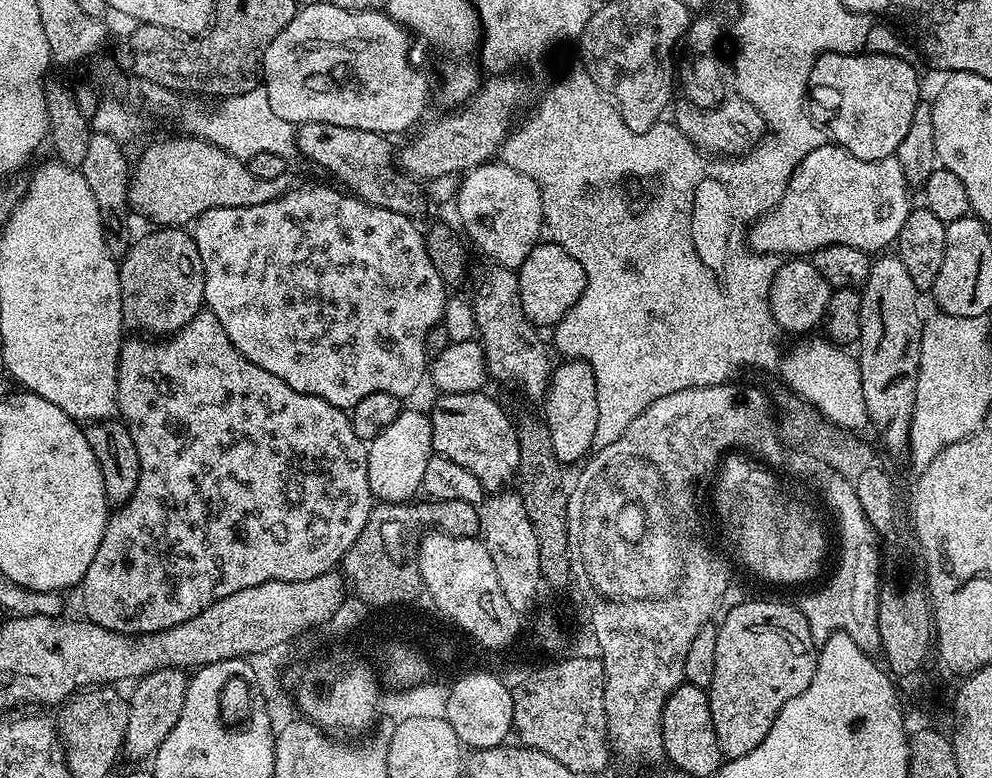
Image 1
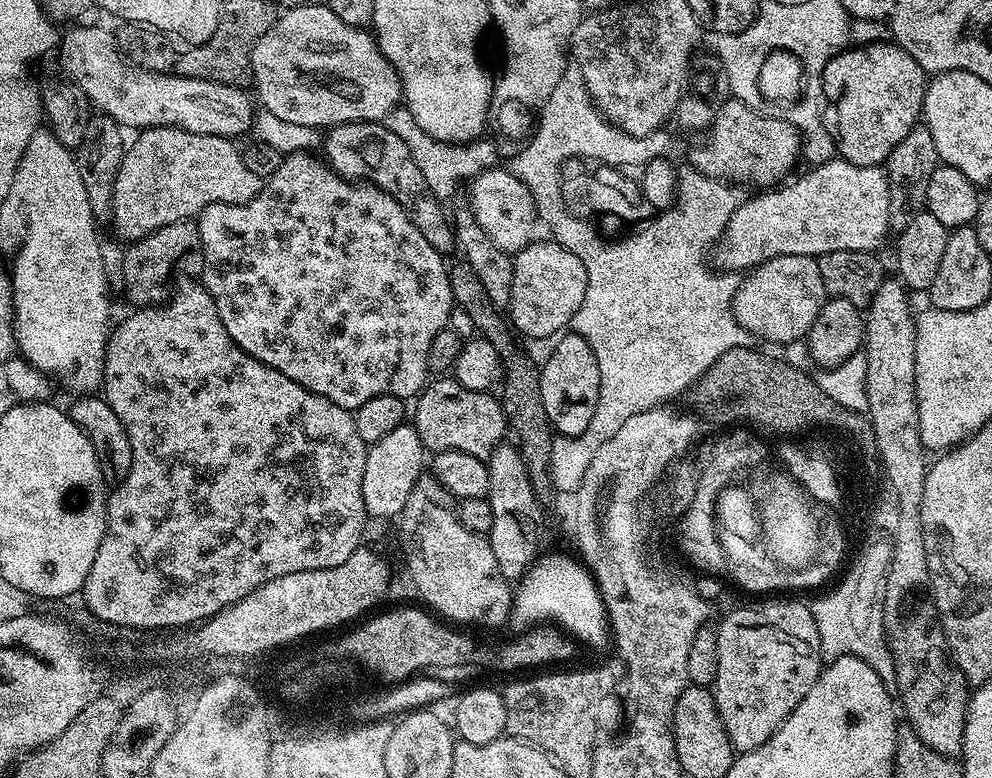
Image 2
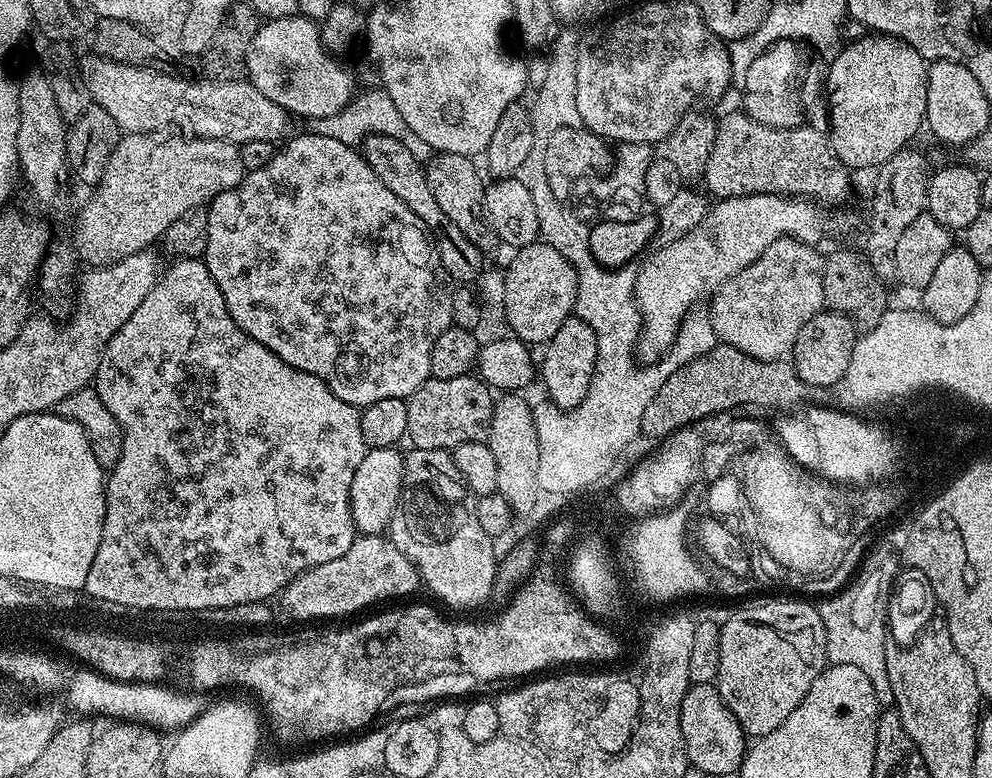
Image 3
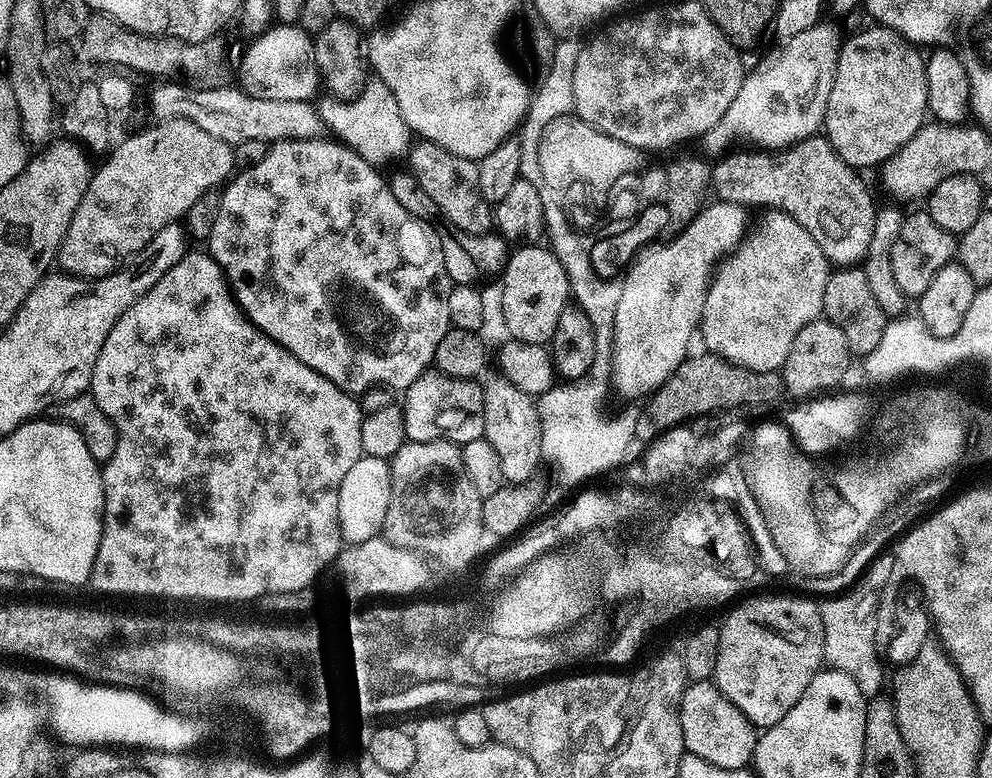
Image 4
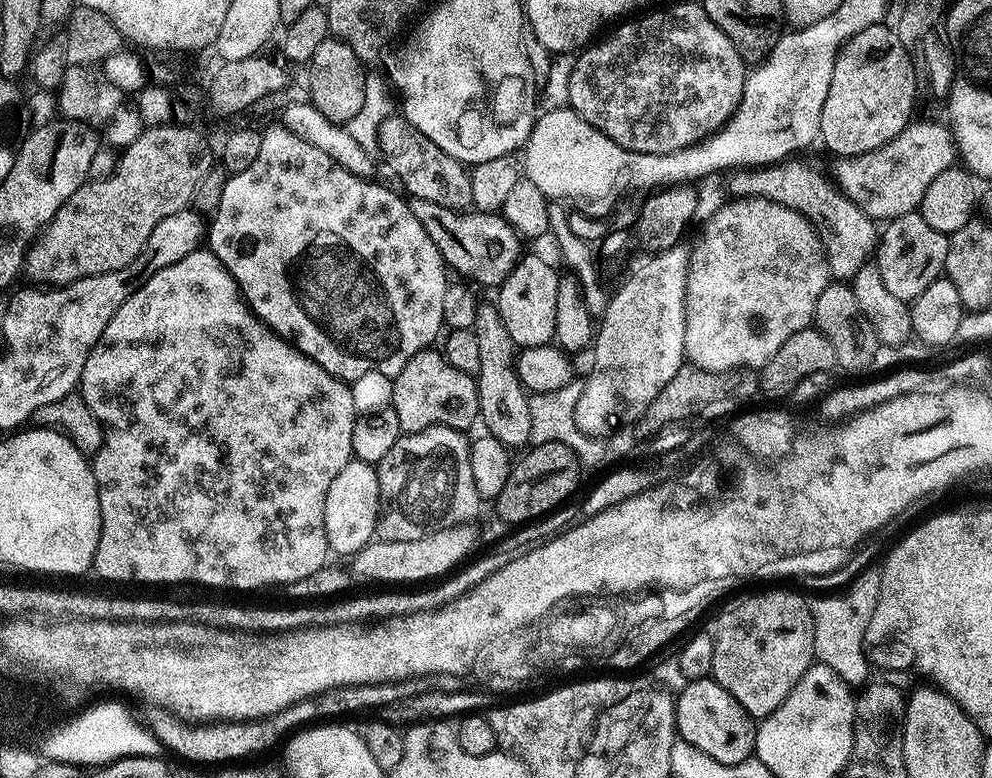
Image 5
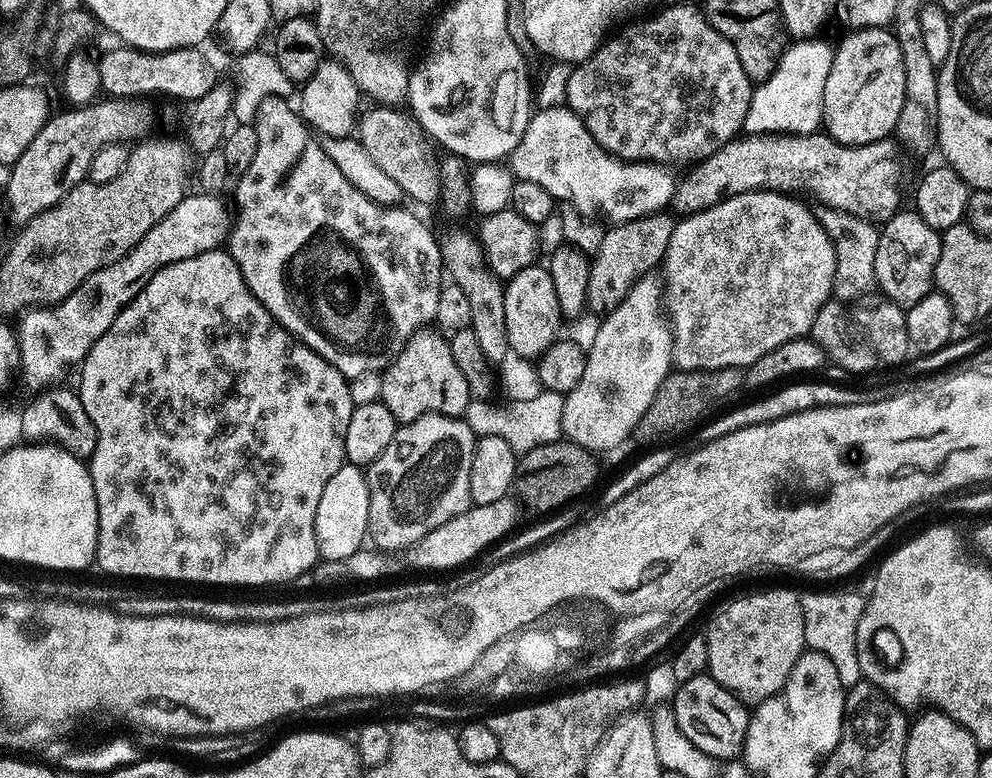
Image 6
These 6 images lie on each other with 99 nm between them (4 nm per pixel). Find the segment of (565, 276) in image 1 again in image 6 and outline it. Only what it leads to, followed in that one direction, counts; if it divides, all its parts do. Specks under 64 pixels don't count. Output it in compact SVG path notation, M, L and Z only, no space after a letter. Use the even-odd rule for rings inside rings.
M534 263L526 270L518 270L518 274L504 284L504 301L509 349L525 357L538 358L557 340L559 332L556 331L562 323L554 278L550 278L547 267Z

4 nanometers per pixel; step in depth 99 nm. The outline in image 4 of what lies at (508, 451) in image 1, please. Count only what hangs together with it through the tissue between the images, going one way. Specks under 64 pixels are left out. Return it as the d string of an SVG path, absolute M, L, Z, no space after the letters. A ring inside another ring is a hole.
M425 370L411 386L403 389L402 407L406 422L406 437L411 442L430 442L431 440L449 439L463 442L469 437L484 435L484 385L476 380L455 380L435 370Z

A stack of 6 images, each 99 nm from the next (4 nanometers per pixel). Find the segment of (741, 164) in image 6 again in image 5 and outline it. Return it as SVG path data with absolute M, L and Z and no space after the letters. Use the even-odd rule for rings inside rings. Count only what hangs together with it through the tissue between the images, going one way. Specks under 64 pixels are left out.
M909 123L907 128L878 150L870 150L861 156L845 156L835 161L836 188L874 222L887 222L917 211L926 186L930 186L930 182L934 182L942 170L953 167L957 159L952 135L943 123L916 123Z

